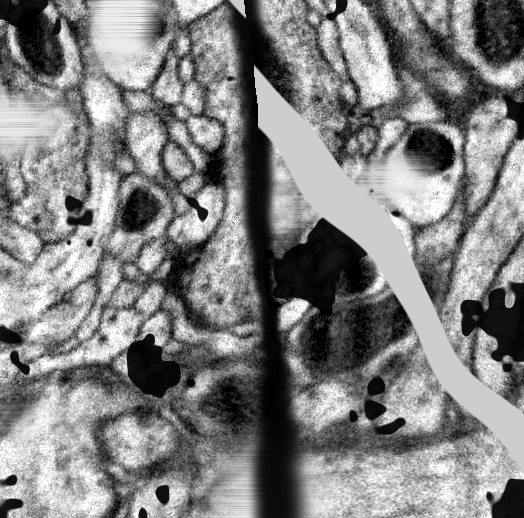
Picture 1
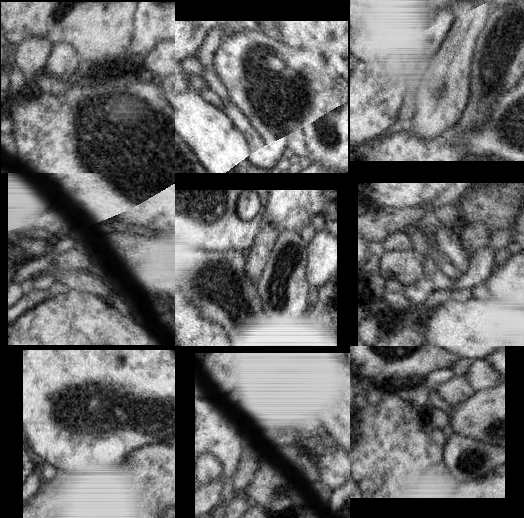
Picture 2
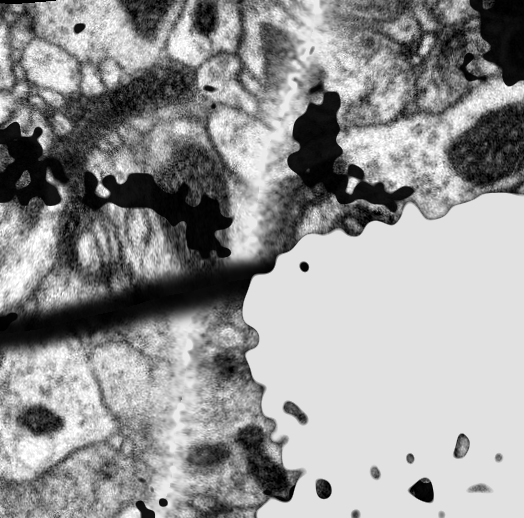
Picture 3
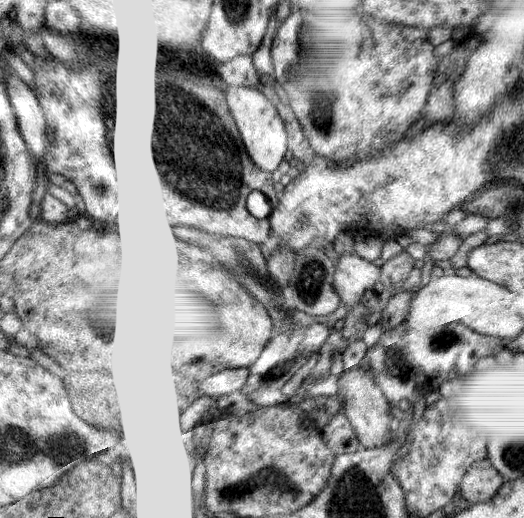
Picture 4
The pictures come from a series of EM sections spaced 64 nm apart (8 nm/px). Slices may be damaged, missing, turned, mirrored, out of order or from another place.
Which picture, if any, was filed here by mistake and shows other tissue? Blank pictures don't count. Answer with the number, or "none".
1

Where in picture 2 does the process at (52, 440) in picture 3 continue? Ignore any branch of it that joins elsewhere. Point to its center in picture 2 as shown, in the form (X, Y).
(96, 386)

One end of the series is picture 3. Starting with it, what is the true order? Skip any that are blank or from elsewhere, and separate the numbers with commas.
3, 4, 2

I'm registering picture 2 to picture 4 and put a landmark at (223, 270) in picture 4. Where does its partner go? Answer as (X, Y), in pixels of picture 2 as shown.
(193, 294)

